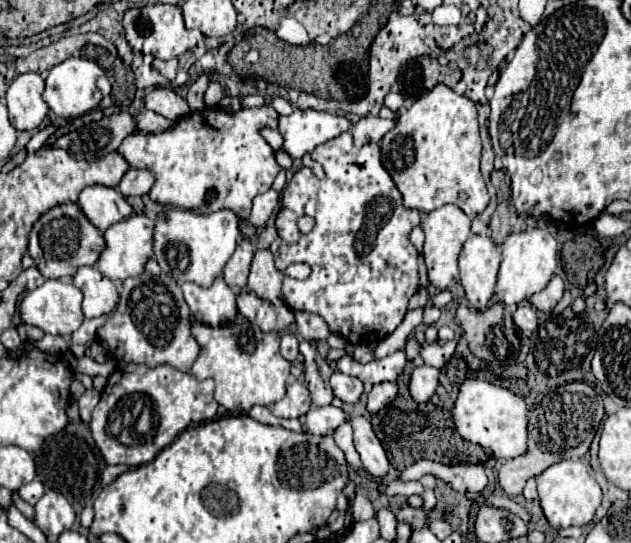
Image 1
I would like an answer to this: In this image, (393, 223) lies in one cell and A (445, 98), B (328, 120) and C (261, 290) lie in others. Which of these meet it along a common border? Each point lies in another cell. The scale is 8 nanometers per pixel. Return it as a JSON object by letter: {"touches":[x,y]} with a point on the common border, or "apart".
{"A":{"touches":[394,183]},"B":{"touches":[330,139]},"C":{"touches":[273,261]}}

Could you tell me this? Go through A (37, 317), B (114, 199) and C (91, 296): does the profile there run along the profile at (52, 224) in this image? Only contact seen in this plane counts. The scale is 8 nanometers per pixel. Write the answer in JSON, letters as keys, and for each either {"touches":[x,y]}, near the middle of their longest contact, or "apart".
{"A":{"touches":[58,278]},"B":{"touches":[87,218]},"C":{"touches":[80,267]}}

